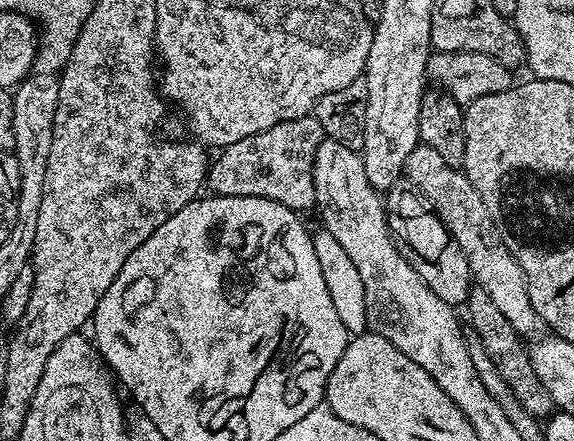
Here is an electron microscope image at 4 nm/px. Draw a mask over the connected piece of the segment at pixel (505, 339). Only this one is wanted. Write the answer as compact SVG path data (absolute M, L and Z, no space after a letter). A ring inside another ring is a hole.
M474 286L470 290L467 310L469 310L468 326L475 333L479 333L479 341L483 341L487 353L491 353L491 361L495 361L495 369L499 369L499 377L503 377L503 381L507 381L511 393L515 393L515 398L519 400L519 405L523 405L523 409L527 409L527 413L531 413L531 417L542 421L548 420L555 411L552 397L546 386L536 376L529 356L530 348L527 346L526 340L515 329L515 325L511 325L511 321L507 321L507 317L503 317L503 313L495 305L495 301L491 301L490 294L486 293L482 287Z

